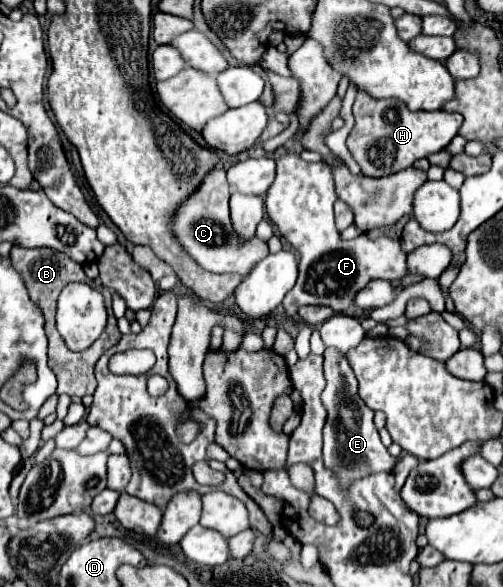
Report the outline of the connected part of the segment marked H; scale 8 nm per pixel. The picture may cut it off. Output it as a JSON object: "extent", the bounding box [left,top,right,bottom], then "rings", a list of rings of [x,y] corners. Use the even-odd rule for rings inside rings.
{"extent":[346,91,462,177],"rings":[[[358,91],[354,101],[356,125],[348,135],[346,147],[362,173],[368,177],[388,177],[408,169],[416,159],[442,151],[462,125],[460,113],[448,111],[410,111],[398,99],[376,99],[366,91]]]}

